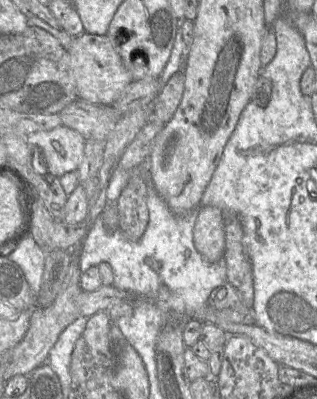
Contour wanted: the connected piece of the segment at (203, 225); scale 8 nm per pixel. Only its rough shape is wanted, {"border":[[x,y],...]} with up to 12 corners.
{"border":[[200,209],[193,243],[207,261],[224,260],[225,219]]}

